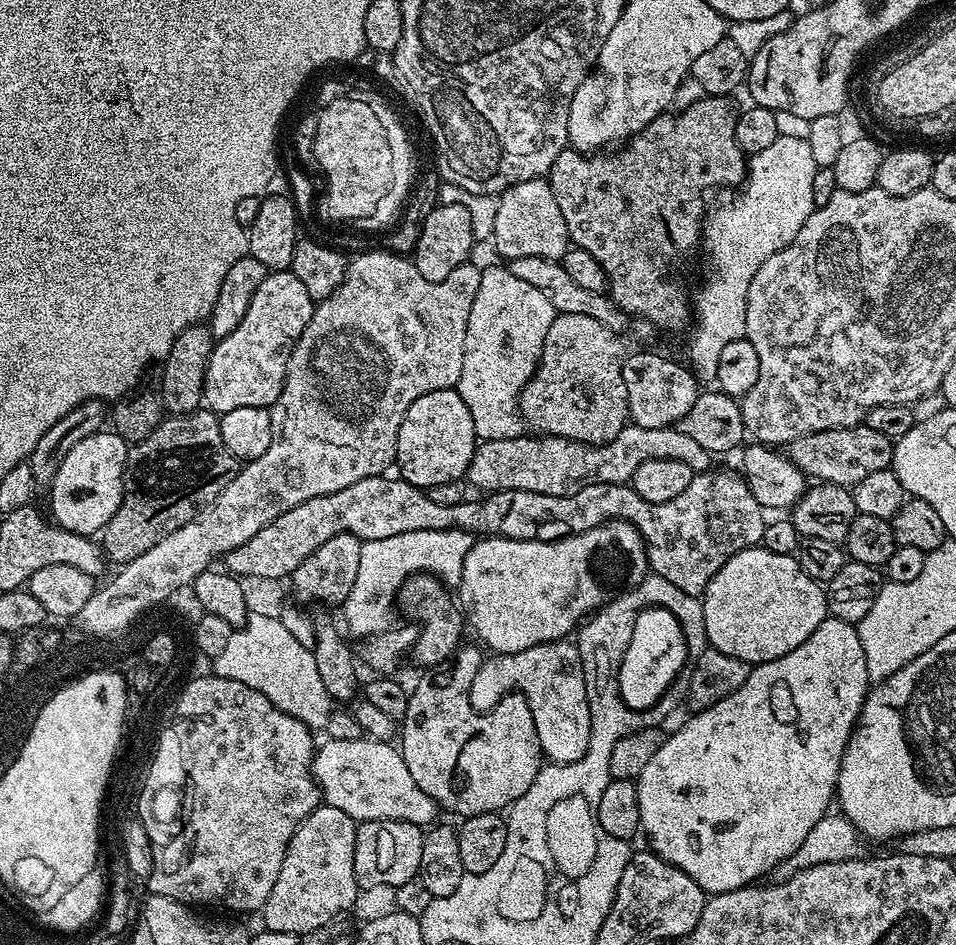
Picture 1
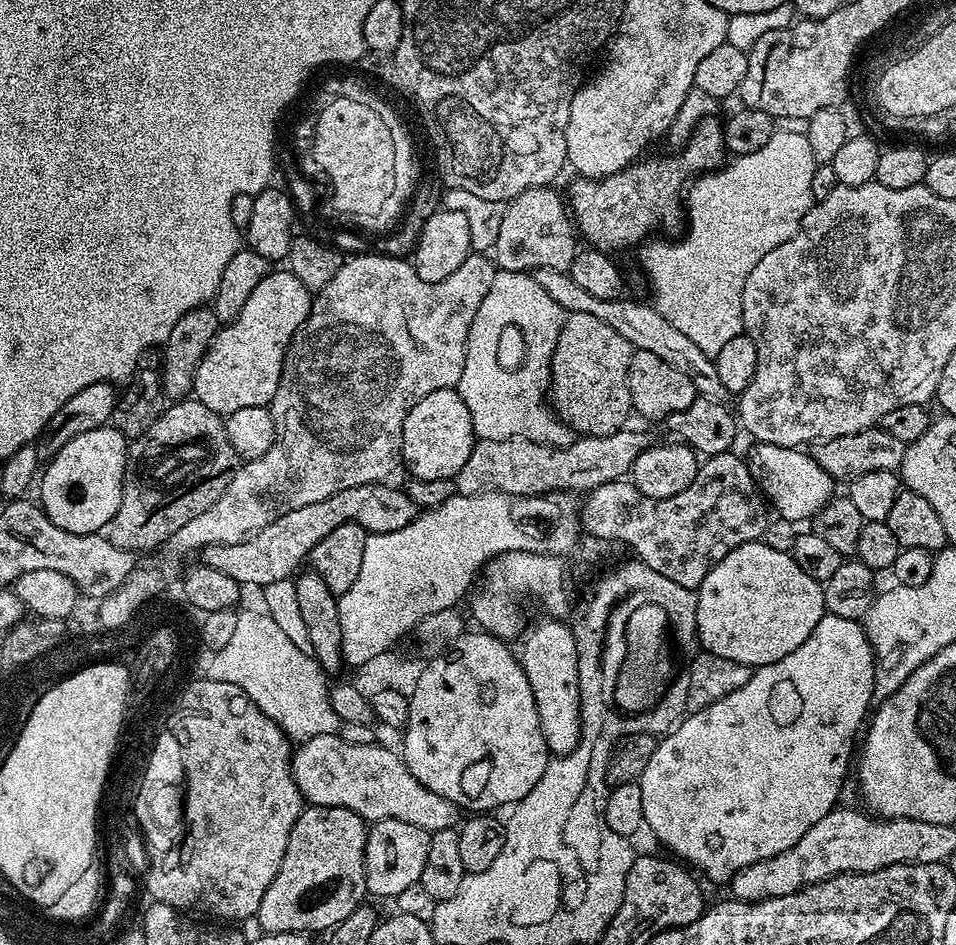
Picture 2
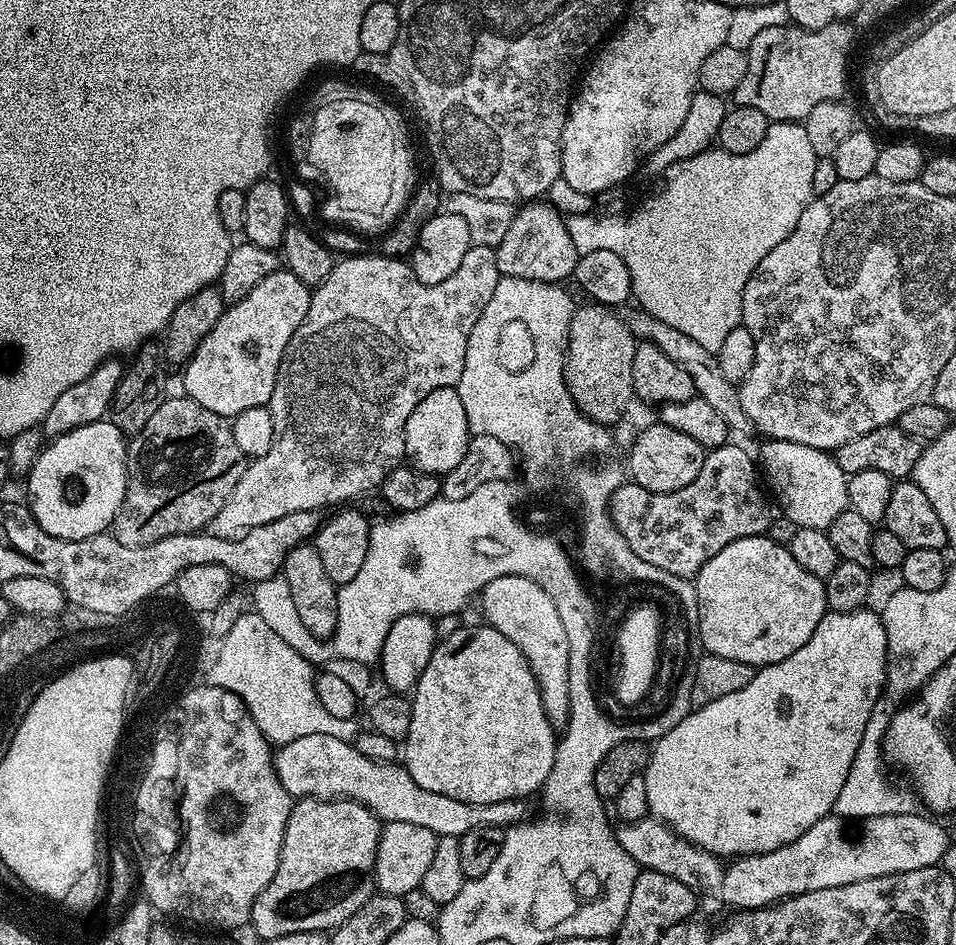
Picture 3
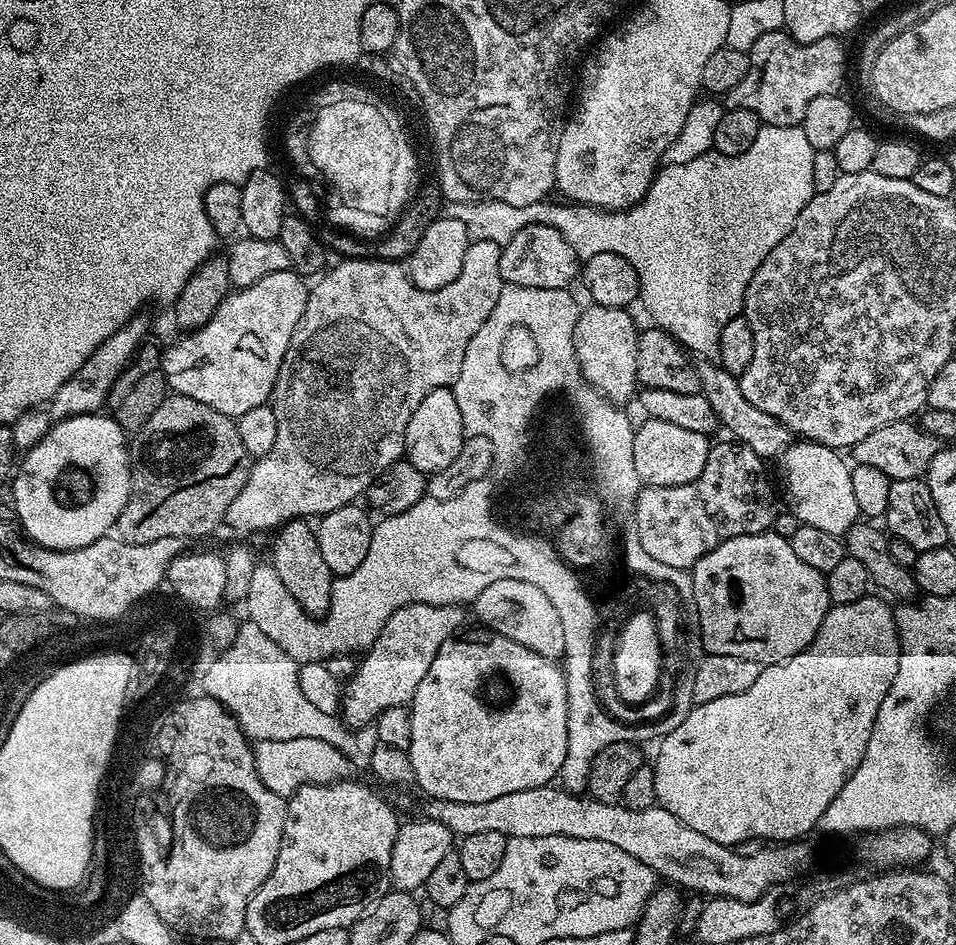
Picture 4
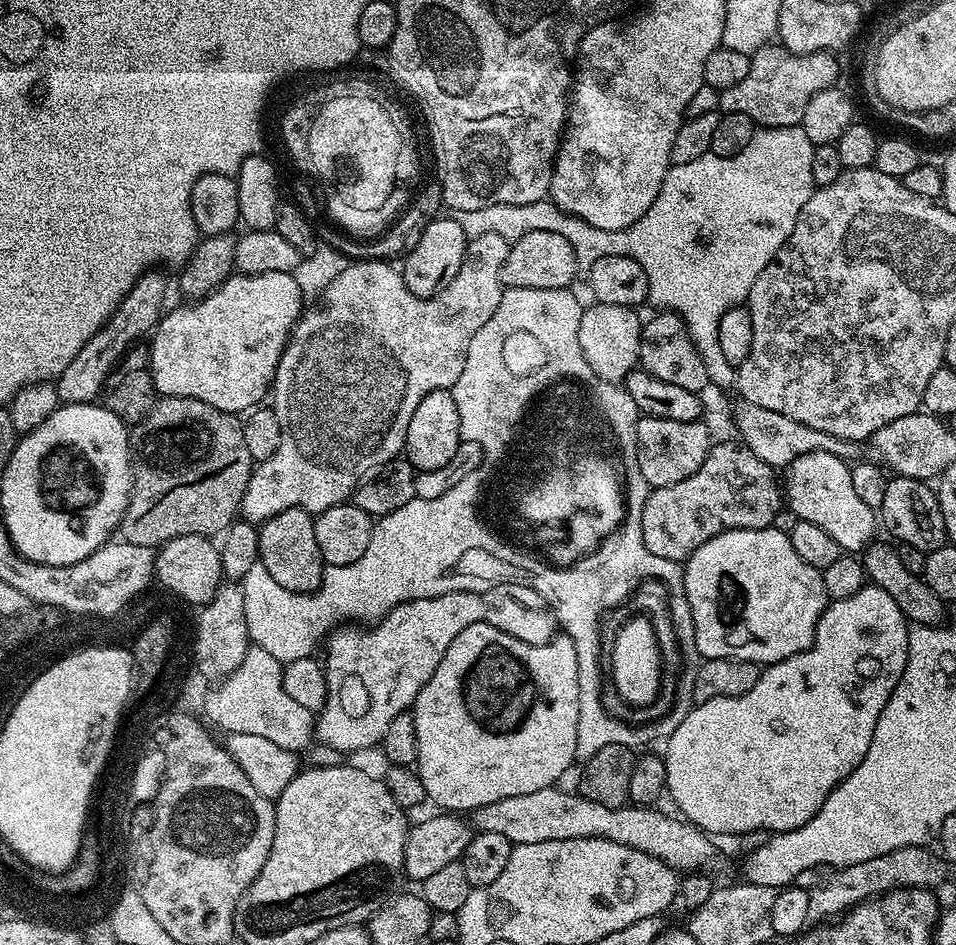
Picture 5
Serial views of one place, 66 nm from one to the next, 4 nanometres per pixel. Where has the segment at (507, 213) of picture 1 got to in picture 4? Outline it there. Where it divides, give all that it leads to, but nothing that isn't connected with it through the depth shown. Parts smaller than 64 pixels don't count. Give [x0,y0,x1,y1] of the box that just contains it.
[500,224,582,290]

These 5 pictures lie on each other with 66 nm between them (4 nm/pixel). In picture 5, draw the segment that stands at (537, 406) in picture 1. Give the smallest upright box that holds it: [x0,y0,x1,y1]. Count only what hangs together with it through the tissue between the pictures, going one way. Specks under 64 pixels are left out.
[578,303,641,382]

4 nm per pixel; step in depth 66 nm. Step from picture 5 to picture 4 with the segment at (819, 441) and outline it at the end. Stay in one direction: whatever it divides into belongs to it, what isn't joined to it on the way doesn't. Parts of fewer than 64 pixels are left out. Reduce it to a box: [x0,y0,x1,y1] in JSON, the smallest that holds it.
[695,359,793,458]

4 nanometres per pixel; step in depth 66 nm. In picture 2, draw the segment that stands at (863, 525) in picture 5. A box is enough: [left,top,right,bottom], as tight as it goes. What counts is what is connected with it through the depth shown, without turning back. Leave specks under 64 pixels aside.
[746,444,834,521]

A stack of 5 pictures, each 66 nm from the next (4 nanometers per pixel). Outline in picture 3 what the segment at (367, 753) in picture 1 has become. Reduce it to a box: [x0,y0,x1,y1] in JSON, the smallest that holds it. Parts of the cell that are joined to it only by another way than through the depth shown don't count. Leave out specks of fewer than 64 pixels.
[275,734,525,838]

